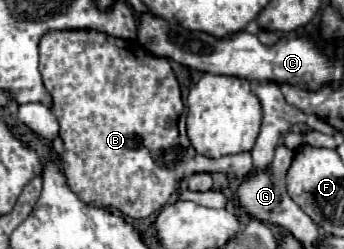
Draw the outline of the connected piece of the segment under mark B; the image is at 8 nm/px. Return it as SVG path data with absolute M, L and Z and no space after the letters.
M64 30L48 32L40 40L40 76L44 88L52 96L52 114L60 124L60 138L64 142L62 168L70 190L86 204L122 212L128 218L142 220L158 212L182 178L196 172L224 172L230 178L246 178L254 166L250 152L224 156L220 160L206 158L184 150L178 140L178 116L184 110L180 84L166 58L152 56L136 40L122 40L98 30Z

